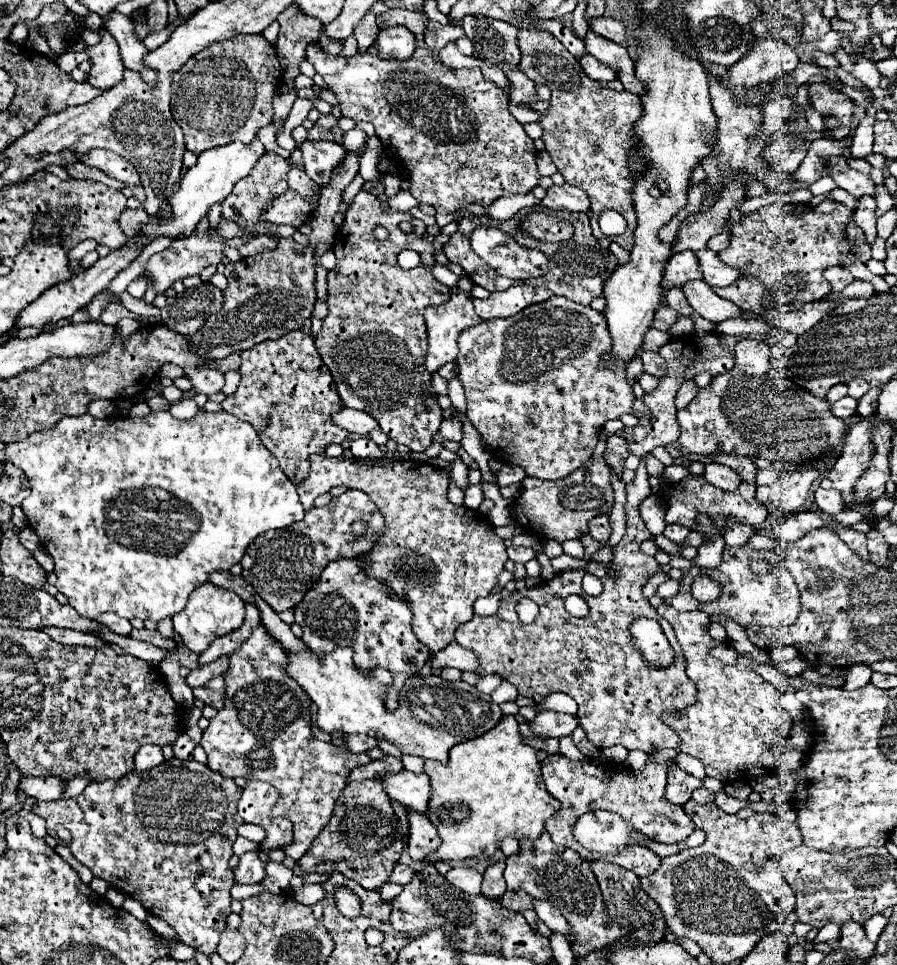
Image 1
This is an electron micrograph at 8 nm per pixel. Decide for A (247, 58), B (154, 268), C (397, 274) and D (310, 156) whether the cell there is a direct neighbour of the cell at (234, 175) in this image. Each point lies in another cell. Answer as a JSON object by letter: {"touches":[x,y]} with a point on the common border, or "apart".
{"A":{"touches":[229,143]},"B":{"touches":[183,234]},"C":"apart","D":"apart"}

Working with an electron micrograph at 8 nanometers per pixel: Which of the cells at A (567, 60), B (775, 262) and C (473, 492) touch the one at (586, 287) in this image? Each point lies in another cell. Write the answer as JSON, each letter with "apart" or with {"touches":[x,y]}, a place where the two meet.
{"A":{"touches":[591,228]},"B":"apart","C":"apart"}

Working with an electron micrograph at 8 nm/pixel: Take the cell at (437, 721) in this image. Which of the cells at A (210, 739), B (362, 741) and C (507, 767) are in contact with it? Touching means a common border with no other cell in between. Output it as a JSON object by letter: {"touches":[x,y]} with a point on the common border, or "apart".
{"A":{"touches":[294,679]},"B":{"touches":[360,733]},"C":{"touches":[463,741]}}

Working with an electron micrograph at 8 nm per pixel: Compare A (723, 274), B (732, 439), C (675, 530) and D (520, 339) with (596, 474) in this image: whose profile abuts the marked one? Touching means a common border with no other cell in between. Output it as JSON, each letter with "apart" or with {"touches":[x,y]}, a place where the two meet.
{"A":"apart","B":"apart","C":"apart","D":{"touches":[560,477]}}

